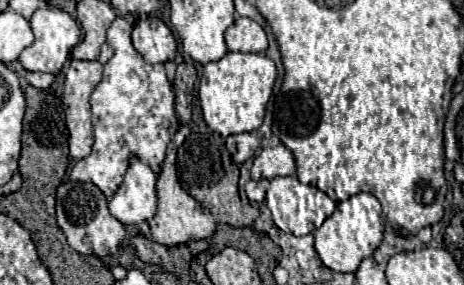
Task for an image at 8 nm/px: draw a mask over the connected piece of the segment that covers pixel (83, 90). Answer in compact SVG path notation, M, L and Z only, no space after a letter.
M70 61L68 73L66 73L66 83L64 83L64 115L66 115L66 125L70 131L70 157L72 159L84 159L92 151L94 135L92 135L92 121L90 121L90 95L94 87L102 81L102 65L98 61Z

